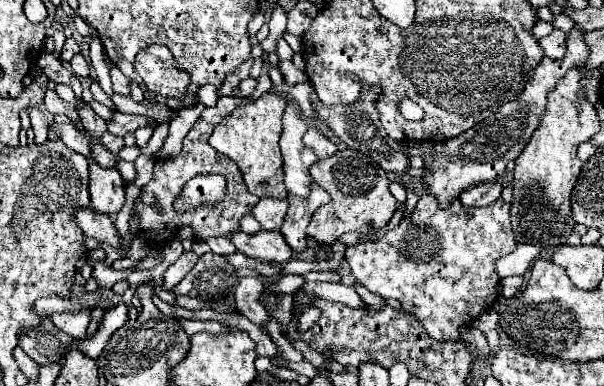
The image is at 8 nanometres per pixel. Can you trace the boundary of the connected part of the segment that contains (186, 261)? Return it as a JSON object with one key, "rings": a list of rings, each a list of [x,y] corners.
{"rings":[[[184,252],[164,274],[164,290],[172,290],[192,268],[194,264],[198,262],[198,256],[194,252]]]}

